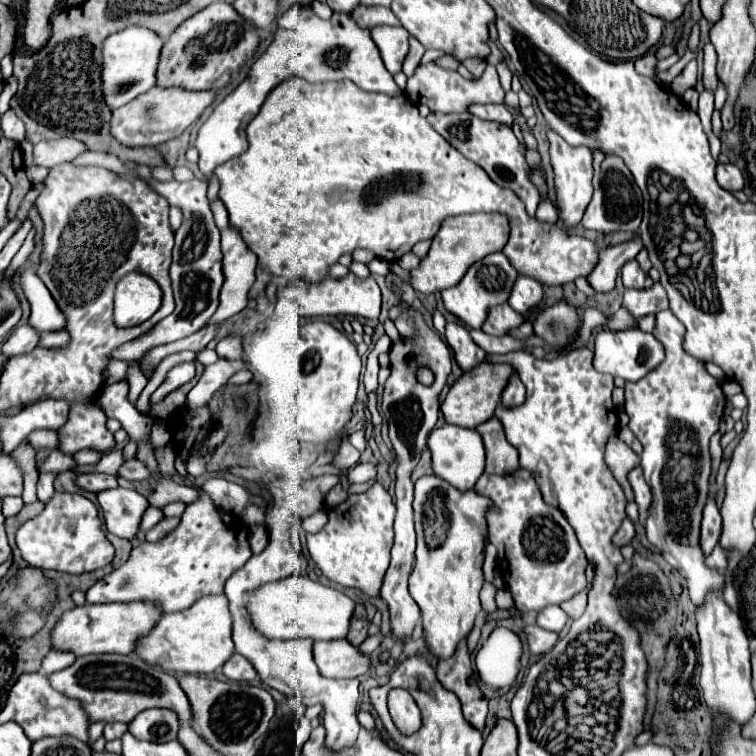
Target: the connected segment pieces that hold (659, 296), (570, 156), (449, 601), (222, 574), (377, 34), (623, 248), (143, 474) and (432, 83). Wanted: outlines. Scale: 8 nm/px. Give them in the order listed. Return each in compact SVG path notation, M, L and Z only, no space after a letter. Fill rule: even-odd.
M653 283L653 287L649 289L627 289L623 305L639 319L667 309L669 301L661 283Z
M547 129L547 137L551 143L551 165L555 171L555 189L557 189L557 207L559 217L565 221L565 225L577 225L585 213L585 207L591 201L593 195L593 167L591 167L591 151L589 147L571 147L561 139L553 129Z
M423 475L415 481L417 565L409 577L409 593L421 609L427 647L435 657L451 657L481 613L479 591L485 581L483 561L487 541L485 515L491 509L491 499L479 495L475 489L457 491L437 475Z
M205 495L187 505L179 527L157 543L133 547L129 559L87 591L87 603L153 601L163 613L191 607L205 595L221 595L225 581L251 557L249 525L233 513L217 509Z
M377 25L371 31L373 41L377 43L383 63L389 73L399 73L403 59L409 51L409 31L403 27L391 27L391 25Z
M635 235L633 239L619 243L619 245L611 245L607 249L599 251L599 261L595 265L595 269L589 275L589 283L597 293L607 293L615 287L615 279L619 269L629 261L635 259L637 253L641 251L643 243L639 239L639 235Z
M129 459L129 461L121 467L119 475L121 475L121 477L127 477L127 479L131 479L131 481L143 481L143 479L151 479L151 477L153 477L153 473L151 473L151 471L145 467L145 463L139 461L139 459Z
M425 63L417 67L417 93L405 93L413 103L425 103L431 111L441 113L463 113L475 103L503 103L503 89L495 66L487 64L481 79L469 81L463 79L457 71L443 69L435 63Z

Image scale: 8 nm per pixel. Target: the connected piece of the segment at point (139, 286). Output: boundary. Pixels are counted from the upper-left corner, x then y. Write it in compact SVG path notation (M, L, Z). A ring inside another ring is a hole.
M143 273L125 275L115 289L115 325L135 327L147 321L161 305L161 289Z

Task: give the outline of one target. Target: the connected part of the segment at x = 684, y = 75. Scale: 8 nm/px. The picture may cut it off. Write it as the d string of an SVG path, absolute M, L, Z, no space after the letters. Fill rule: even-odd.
M689 61L685 65L685 69L673 79L671 91L679 95L679 93L685 93L687 89L695 87L695 83L697 83L697 61Z

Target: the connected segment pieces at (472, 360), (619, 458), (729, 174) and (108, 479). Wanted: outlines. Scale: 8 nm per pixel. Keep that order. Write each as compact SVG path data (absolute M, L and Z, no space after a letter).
M447 323L445 325L445 339L451 345L455 359L463 371L477 367L485 359L485 351L471 339L469 329L461 323Z
M613 437L609 443L605 443L605 465L609 471L613 471L613 477L617 483L621 483L627 501L633 501L633 491L627 481L627 471L633 469L639 463L639 455L635 455L621 439Z
M719 163L717 165L717 183L727 191L741 191L745 185L743 173L733 163Z
M85 473L77 477L77 483L87 489L87 491L105 491L105 489L113 489L117 487L117 477L113 475L105 475L105 473Z

